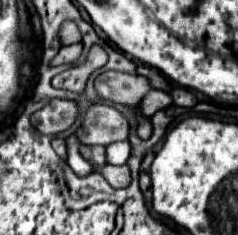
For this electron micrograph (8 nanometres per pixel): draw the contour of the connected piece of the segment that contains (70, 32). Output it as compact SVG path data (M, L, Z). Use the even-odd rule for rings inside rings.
M64 22L62 24L62 28L60 28L60 44L62 46L70 46L70 44L76 44L81 40L82 34L80 34L80 30L74 22Z

